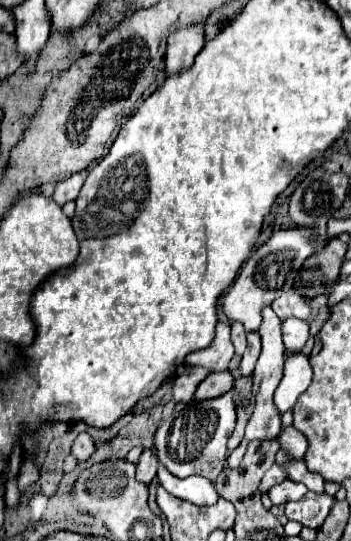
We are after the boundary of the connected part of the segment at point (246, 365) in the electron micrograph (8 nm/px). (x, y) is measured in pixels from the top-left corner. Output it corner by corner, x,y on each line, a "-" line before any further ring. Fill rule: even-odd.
248,333
248,347
242,355
240,375
250,375
254,371
258,355
260,355
260,335
258,333

